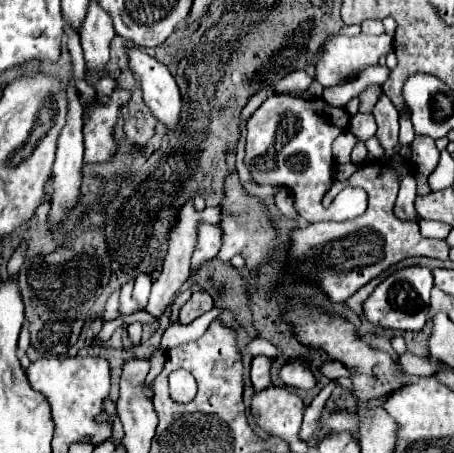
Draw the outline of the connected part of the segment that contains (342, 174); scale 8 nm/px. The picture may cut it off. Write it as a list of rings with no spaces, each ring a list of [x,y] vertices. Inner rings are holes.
[[[353,162],[339,164],[339,166],[337,166],[337,172],[335,172],[335,178],[337,178],[337,180],[347,180],[353,172],[357,172],[357,168],[365,168],[365,164],[353,164]]]

